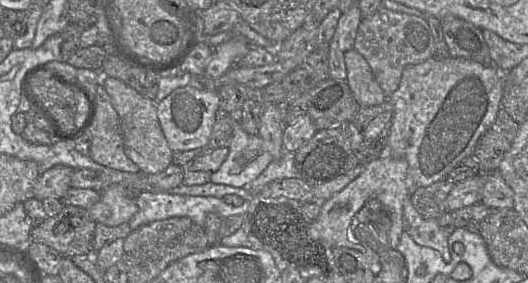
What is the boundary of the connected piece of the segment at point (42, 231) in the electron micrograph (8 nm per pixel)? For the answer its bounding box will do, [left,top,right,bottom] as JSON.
[31,205,96,258]

